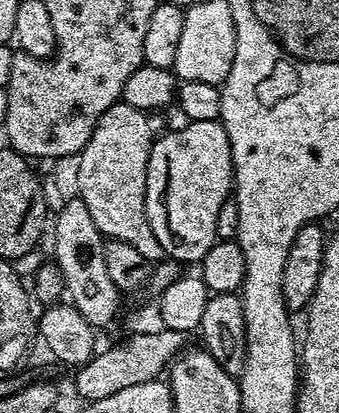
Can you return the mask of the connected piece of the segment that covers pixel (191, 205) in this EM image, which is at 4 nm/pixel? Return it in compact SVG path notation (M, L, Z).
M219 121L215 122L188 122L184 124L181 130L172 130L169 134L164 134L155 139L150 152L150 164L146 172L146 216L150 220L150 228L154 228L154 236L158 236L158 244L162 244L165 255L171 261L177 264L183 262L192 262L199 264L210 252L210 248L217 242L216 229L218 228L218 211L221 210L222 204L229 201L230 195L234 190L234 175L232 173L232 145L226 136L223 125Z

